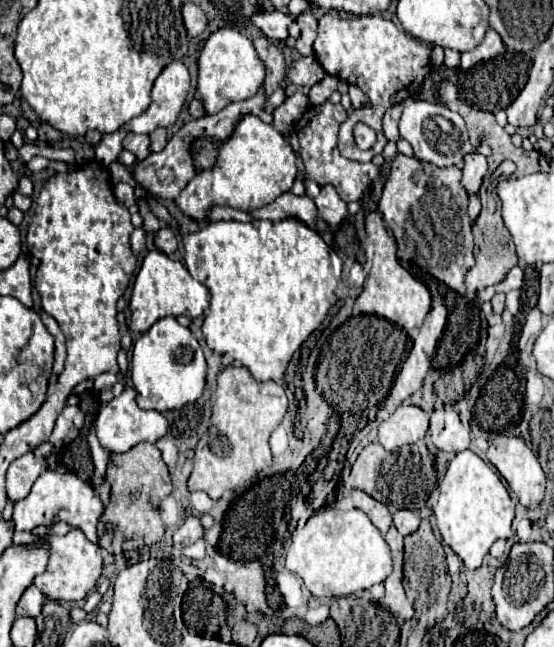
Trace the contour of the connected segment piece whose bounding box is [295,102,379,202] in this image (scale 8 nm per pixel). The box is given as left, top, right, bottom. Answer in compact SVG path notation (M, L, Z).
M325 102L321 106L309 106L307 112L303 114L303 118L297 122L295 130L299 136L301 160L303 160L307 176L311 180L315 180L319 186L325 186L325 184L335 186L337 194L345 202L359 202L363 192L366 192L370 187L371 176L369 174L378 174L379 168L372 162L353 162L353 160L347 160L339 154L337 132L339 132L339 126L345 122L345 118L347 118L347 112L343 110L341 104Z

